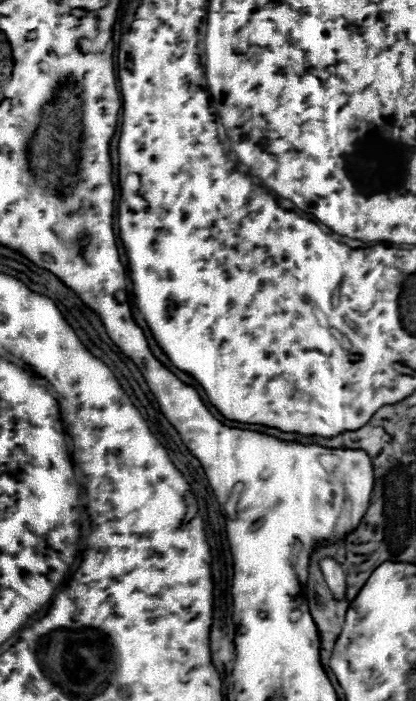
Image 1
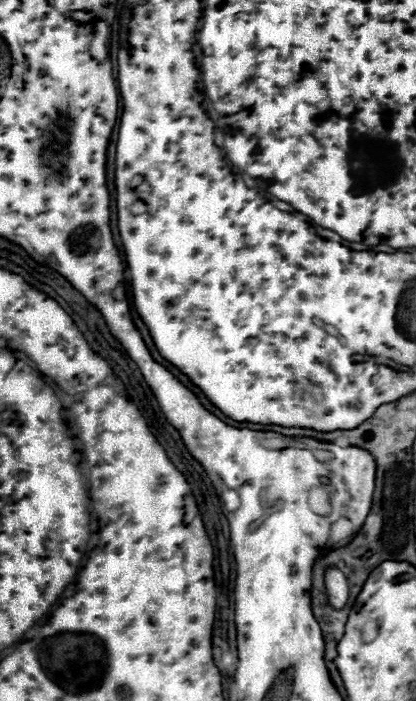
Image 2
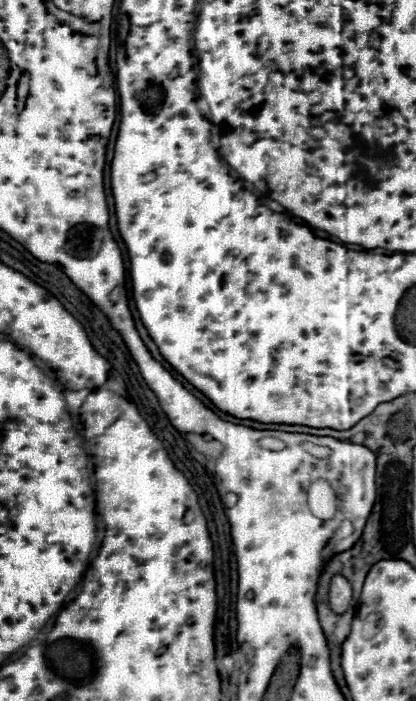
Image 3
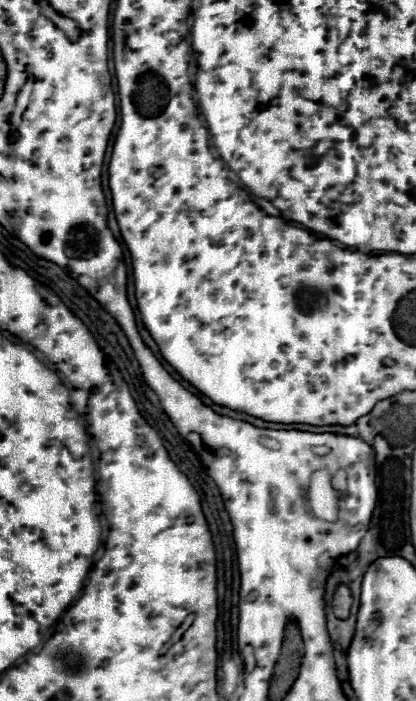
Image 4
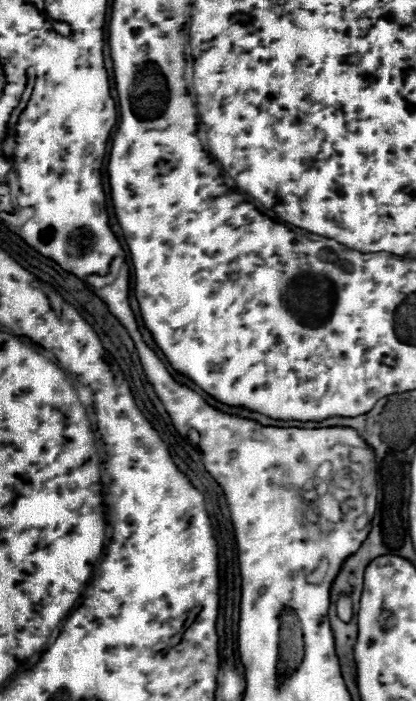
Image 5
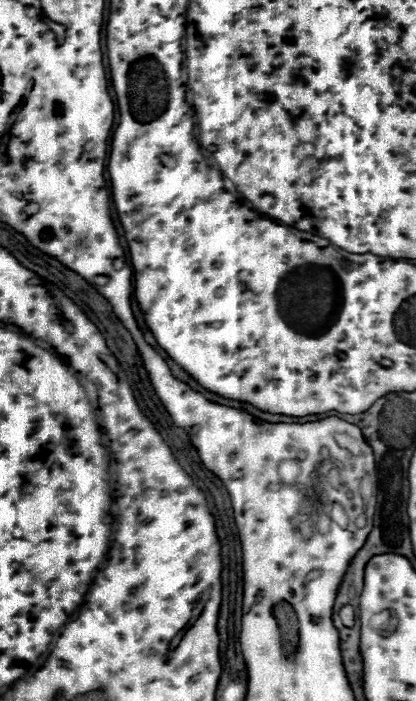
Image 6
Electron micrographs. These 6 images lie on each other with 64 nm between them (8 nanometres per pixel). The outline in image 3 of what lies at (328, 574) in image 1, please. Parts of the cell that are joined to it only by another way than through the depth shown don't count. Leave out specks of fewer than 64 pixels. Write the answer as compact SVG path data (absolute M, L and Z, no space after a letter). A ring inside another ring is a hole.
M334 576L330 584L330 608L336 614L344 614L352 602L352 588L344 576Z

